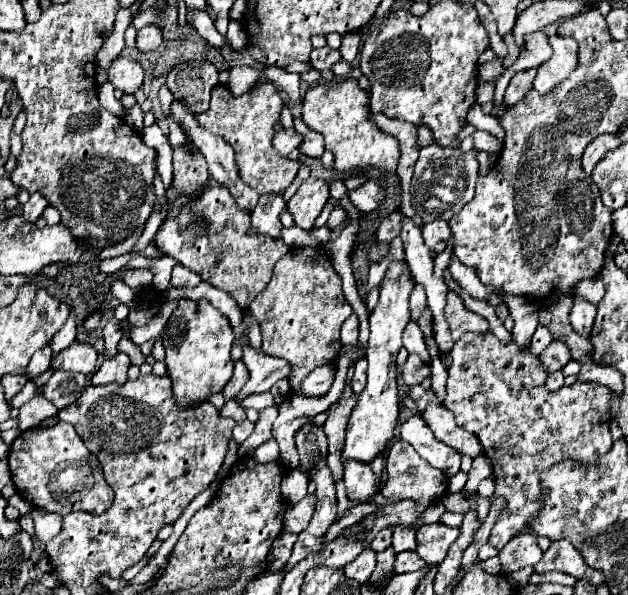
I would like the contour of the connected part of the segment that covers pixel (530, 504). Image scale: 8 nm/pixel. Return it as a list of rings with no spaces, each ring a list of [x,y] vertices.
[[[466,332],[452,348],[452,366],[448,370],[448,394],[444,406],[454,414],[456,422],[474,432],[484,448],[484,454],[494,464],[496,490],[494,498],[504,498],[506,506],[494,522],[488,544],[502,550],[508,540],[512,540],[520,530],[528,528],[528,518],[538,514],[544,504],[544,492],[540,490],[540,474],[560,462],[560,458],[578,458],[578,462],[596,462],[600,454],[606,454],[612,448],[610,438],[610,388],[596,382],[576,382],[574,386],[564,386],[556,392],[546,390],[548,370],[542,368],[540,358],[532,356],[530,344],[518,346],[514,338],[508,344],[502,344],[492,332]]]

